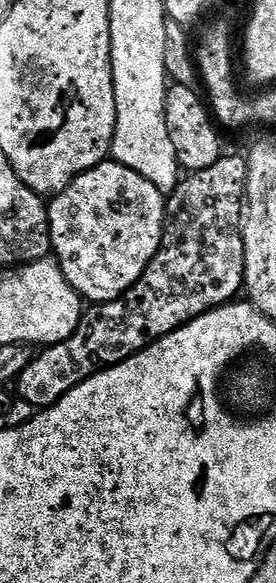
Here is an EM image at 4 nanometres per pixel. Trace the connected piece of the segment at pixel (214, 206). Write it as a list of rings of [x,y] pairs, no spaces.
[[[226,153],[216,165],[179,178],[178,188],[166,201],[162,248],[146,266],[146,272],[120,298],[91,306],[70,339],[51,343],[37,352],[16,381],[19,400],[22,398],[33,409],[48,408],[96,372],[128,361],[128,357],[151,347],[157,339],[163,339],[213,307],[231,302],[237,296],[234,294],[243,290],[246,266],[242,208],[248,177],[246,165],[243,156],[241,159]]]

